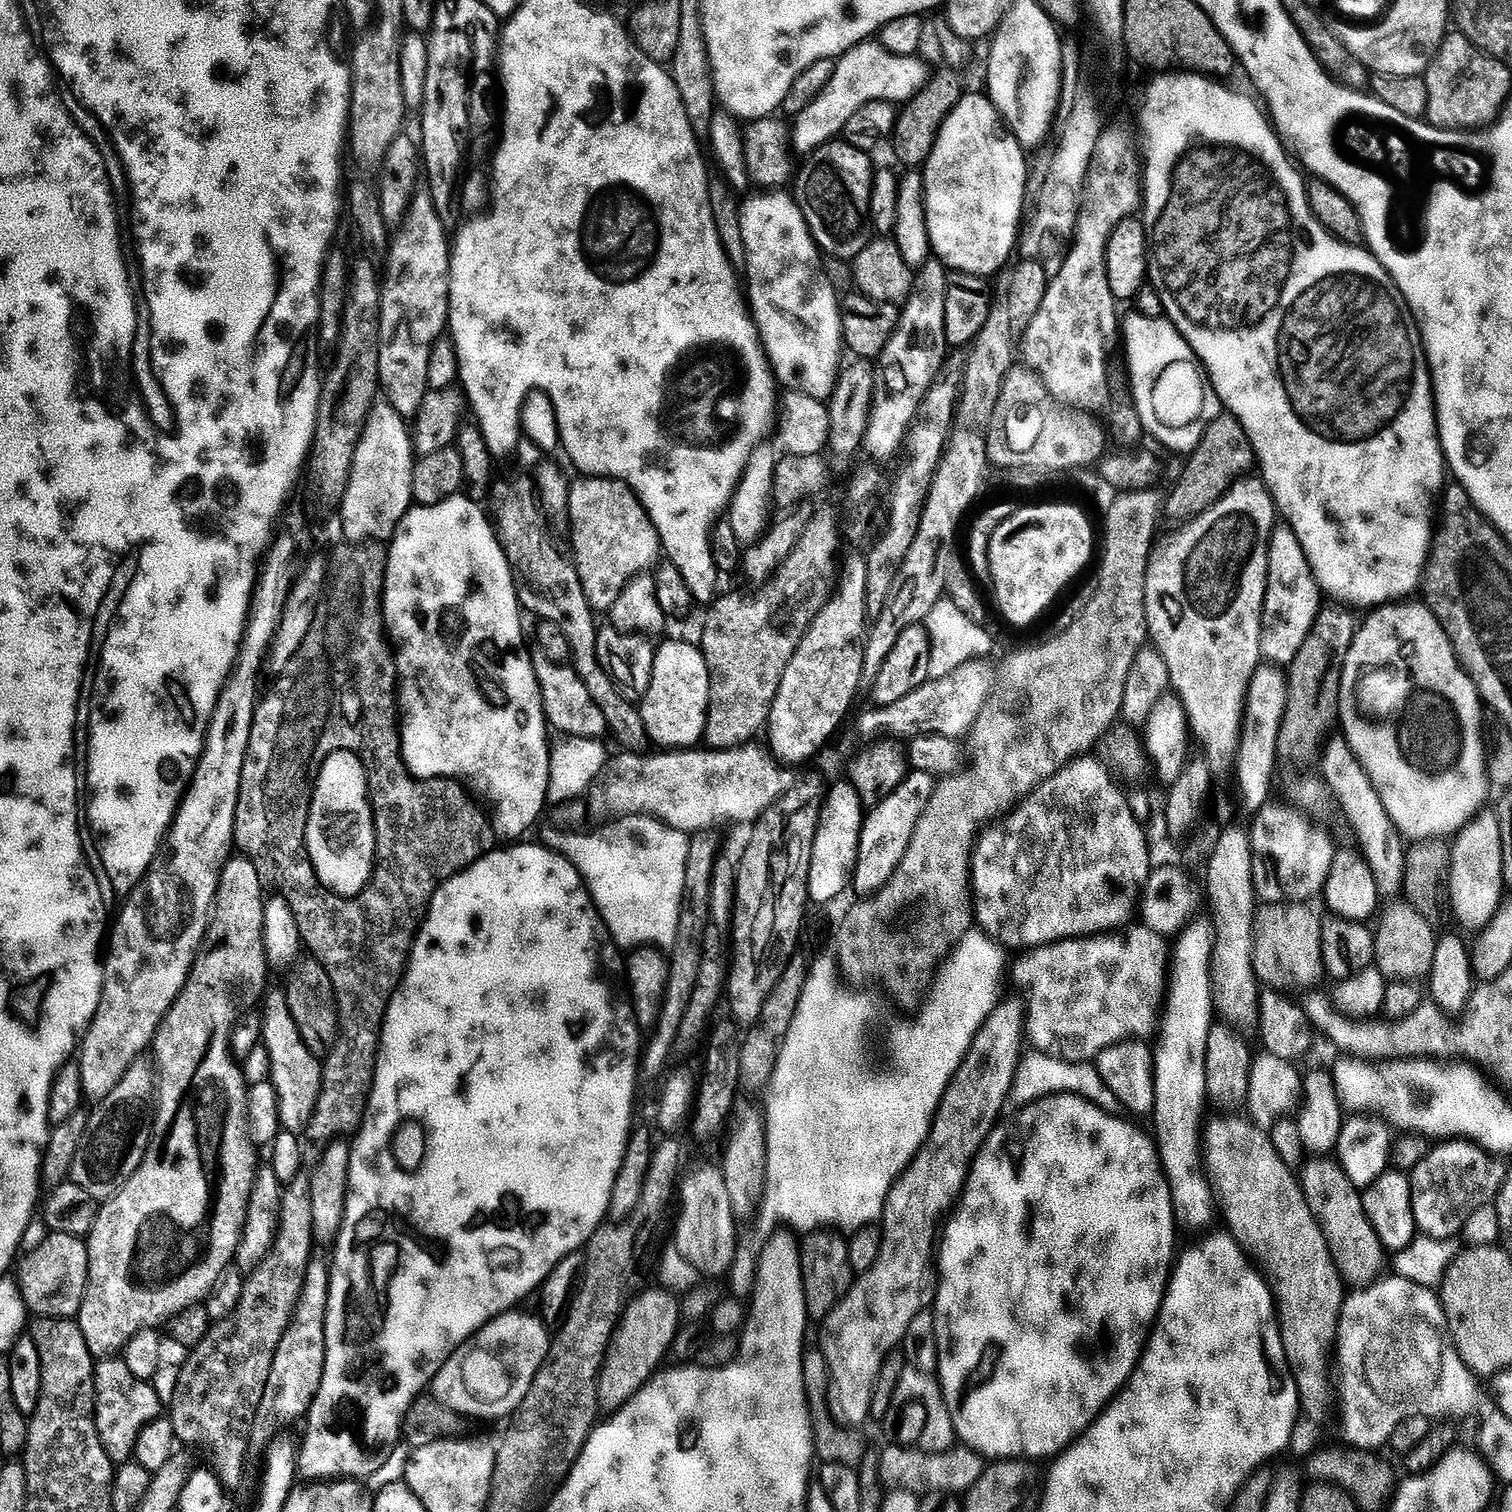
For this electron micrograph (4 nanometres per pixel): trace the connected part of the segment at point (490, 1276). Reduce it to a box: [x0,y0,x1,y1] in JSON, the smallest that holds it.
[298,842,642,1482]

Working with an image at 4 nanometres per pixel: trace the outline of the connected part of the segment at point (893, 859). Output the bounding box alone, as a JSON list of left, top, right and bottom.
[852,771,937,896]

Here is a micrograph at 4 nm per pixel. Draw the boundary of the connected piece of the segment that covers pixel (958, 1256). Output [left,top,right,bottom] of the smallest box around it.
[934,1094,1178,1462]

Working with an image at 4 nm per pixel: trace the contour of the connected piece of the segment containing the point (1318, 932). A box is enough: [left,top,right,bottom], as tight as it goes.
[1252,903,1325,994]

